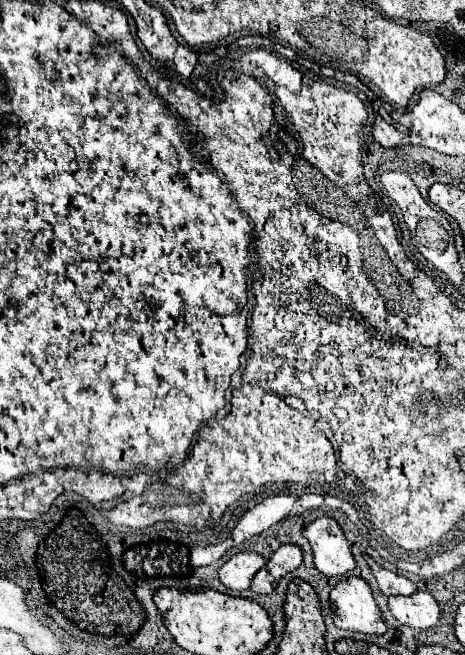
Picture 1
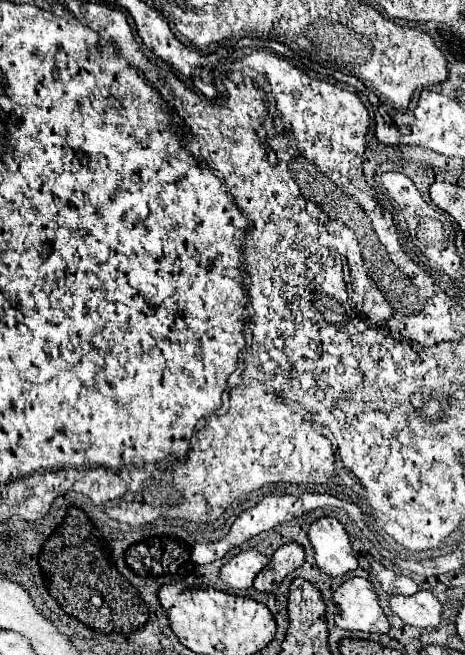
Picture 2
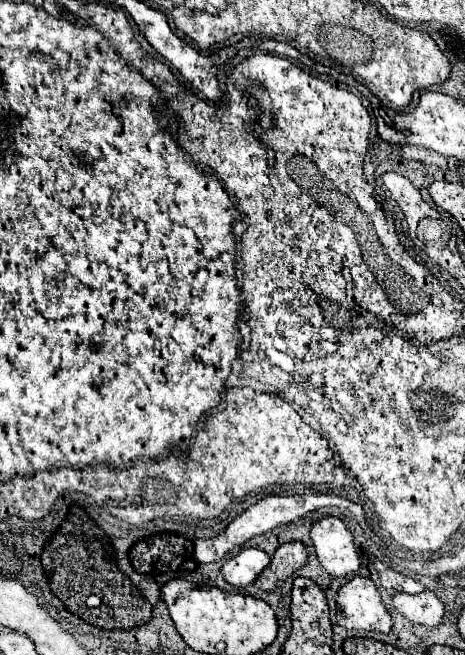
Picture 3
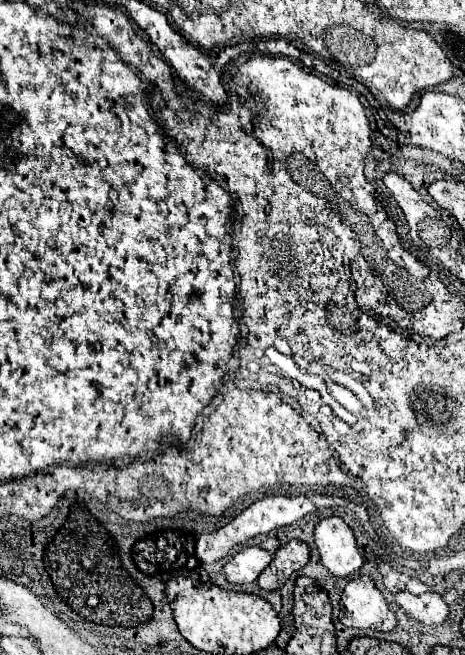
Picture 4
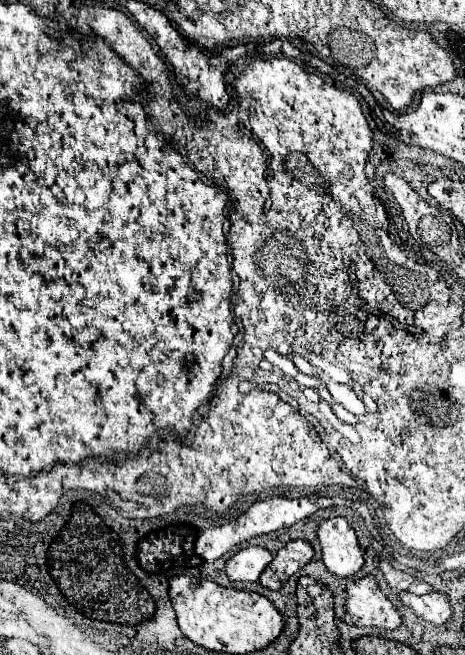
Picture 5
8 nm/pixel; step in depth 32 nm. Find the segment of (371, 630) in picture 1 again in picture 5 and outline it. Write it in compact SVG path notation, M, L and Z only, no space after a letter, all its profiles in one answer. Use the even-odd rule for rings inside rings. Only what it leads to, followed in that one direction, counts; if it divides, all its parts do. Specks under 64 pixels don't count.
M364 576L352 582L348 588L348 612L344 620L356 626L378 626L378 628L398 628L402 624L402 614L398 608L382 594L374 576Z

